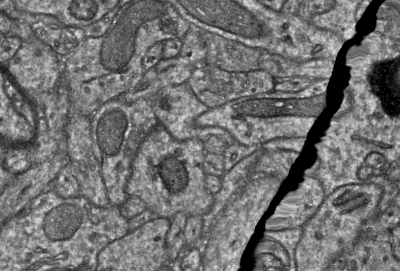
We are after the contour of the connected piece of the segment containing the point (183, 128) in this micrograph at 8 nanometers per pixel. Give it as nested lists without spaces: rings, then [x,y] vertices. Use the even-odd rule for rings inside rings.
[[[187,82],[164,87],[155,98],[146,100],[159,123],[178,141],[197,138],[203,142],[209,136],[217,136],[227,145],[235,143],[233,136],[219,126],[196,126],[196,117],[209,107],[194,95]]]

